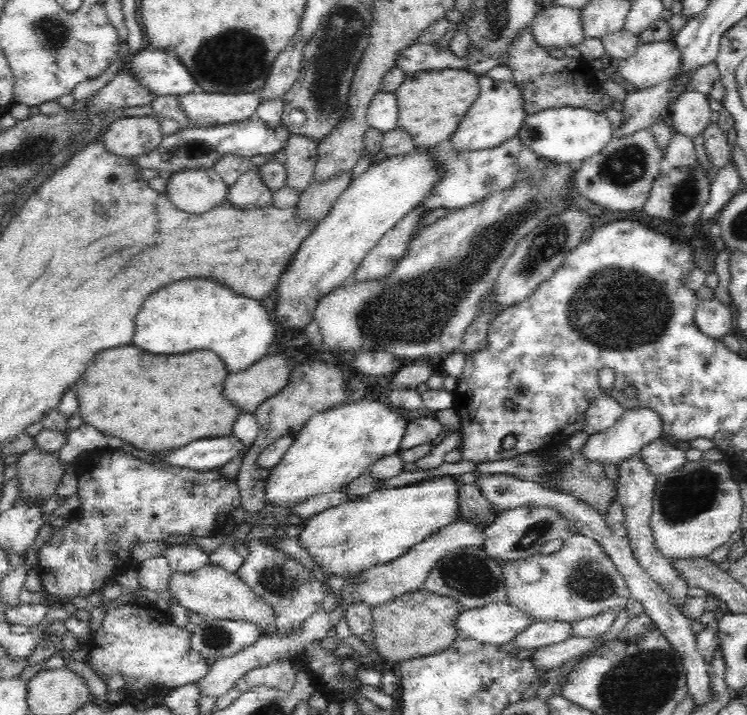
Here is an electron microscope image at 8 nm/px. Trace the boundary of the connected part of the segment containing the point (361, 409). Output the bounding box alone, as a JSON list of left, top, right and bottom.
[264,400,407,507]

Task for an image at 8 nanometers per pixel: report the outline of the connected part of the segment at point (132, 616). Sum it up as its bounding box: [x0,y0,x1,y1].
[85,605,209,697]

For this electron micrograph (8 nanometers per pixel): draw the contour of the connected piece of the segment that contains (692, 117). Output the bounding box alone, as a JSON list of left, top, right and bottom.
[670,88,711,139]

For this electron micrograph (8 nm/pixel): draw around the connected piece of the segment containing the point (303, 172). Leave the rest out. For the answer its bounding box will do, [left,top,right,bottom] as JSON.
[284,134,318,192]

